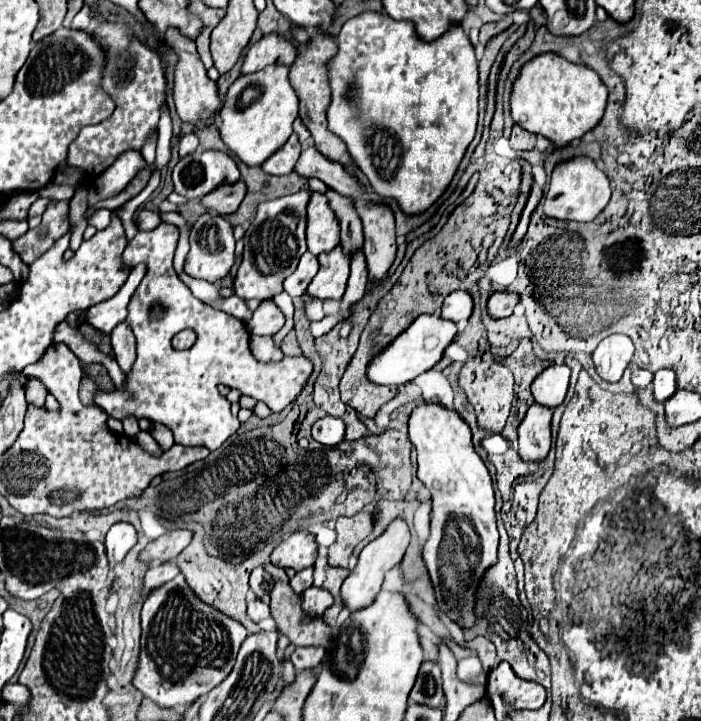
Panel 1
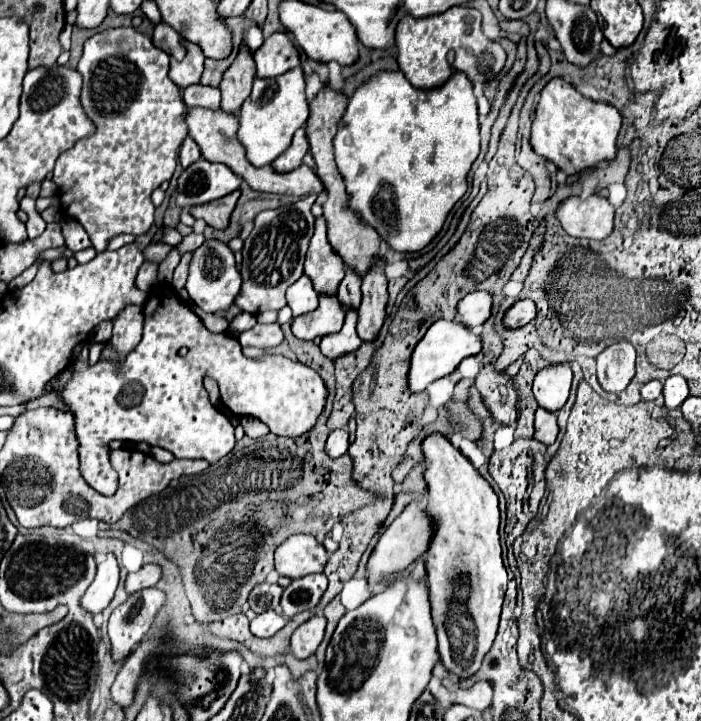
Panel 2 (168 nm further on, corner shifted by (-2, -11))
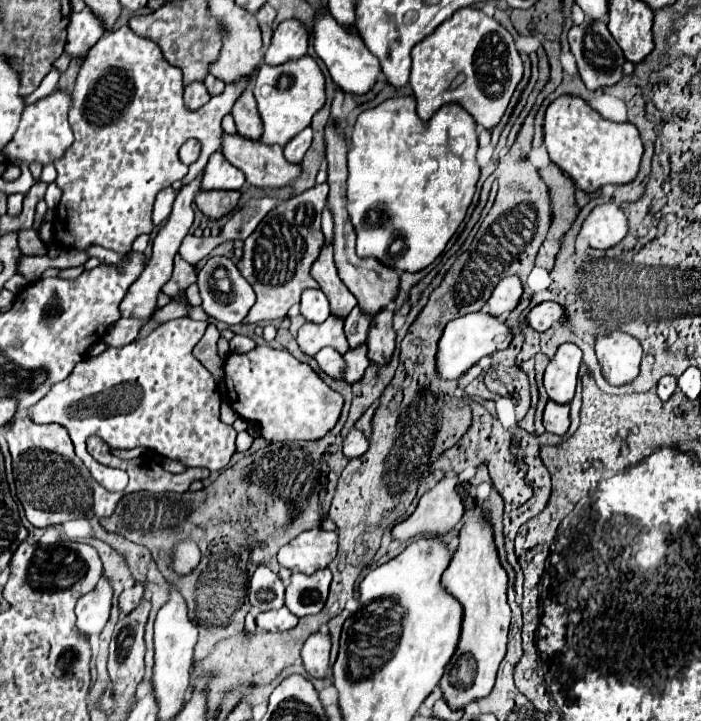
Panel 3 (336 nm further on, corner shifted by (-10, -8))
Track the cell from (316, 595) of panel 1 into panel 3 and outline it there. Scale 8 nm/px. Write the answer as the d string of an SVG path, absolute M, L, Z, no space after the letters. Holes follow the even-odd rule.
M327 629L313 633L305 645L301 647L301 657L307 673L311 677L325 677L329 665L329 649L331 649L331 635Z

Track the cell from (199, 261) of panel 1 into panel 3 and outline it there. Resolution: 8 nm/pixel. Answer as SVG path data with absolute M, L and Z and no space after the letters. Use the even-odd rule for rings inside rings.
M217 255L209 257L197 275L197 285L199 285L201 299L203 299L201 307L205 309L205 313L209 313L211 319L223 321L227 325L241 323L245 319L247 311L251 309L251 305L255 303L255 293L253 293L251 285L239 273L235 261L229 257L217 257Z

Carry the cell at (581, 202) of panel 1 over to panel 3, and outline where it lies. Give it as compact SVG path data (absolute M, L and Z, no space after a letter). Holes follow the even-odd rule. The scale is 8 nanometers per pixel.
M615 203L593 207L585 217L579 235L595 249L609 249L617 245L627 233L627 215Z

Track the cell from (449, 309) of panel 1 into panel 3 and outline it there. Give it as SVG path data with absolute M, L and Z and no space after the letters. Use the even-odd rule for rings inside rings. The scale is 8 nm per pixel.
M503 277L499 281L499 285L493 289L491 297L485 301L485 307L481 311L493 315L493 317L499 317L499 319L505 319L513 309L515 305L519 303L519 297L521 297L521 281L519 277Z

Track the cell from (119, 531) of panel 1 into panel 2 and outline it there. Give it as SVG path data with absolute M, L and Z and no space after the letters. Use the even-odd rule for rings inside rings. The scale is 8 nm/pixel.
M107 554L103 562L97 566L97 576L93 584L87 588L87 592L81 596L83 610L91 612L91 616L103 612L109 602L113 600L115 588L119 584L119 566L113 554Z

